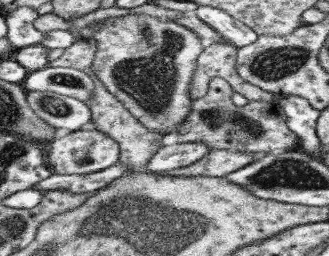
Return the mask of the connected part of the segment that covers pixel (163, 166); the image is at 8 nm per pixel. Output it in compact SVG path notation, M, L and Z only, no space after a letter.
M201 142L163 146L154 154L151 160L148 160L145 169L153 172L175 170L197 162L209 151L210 149Z

